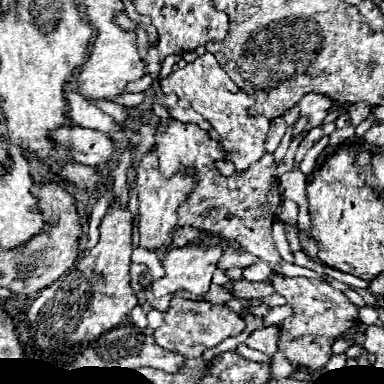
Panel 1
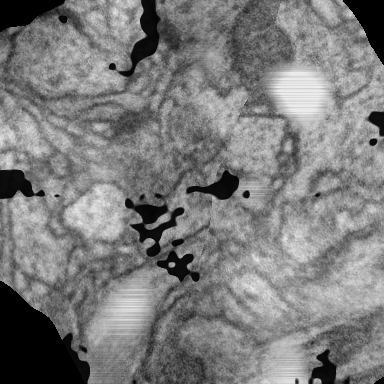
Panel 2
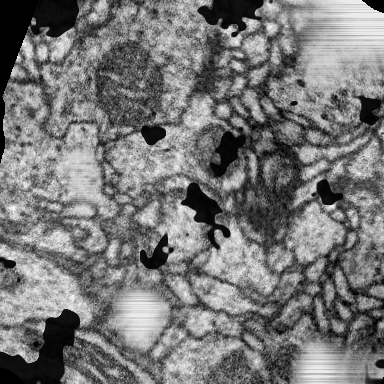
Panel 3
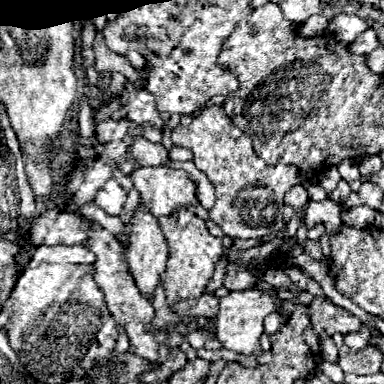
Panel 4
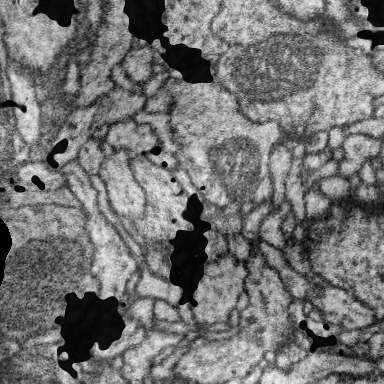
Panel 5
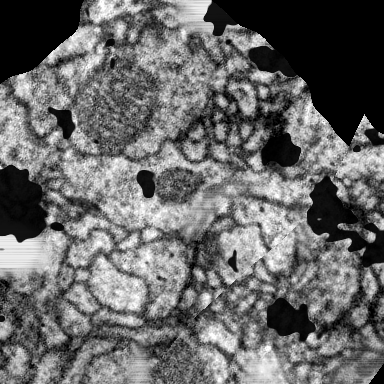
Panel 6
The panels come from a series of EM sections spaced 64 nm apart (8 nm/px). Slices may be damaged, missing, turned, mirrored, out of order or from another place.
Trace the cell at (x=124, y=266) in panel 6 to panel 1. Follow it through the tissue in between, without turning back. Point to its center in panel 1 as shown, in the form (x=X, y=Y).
(x=160, y=200)

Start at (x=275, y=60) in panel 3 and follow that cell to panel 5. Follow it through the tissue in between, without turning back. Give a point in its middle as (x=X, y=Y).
(x=337, y=189)

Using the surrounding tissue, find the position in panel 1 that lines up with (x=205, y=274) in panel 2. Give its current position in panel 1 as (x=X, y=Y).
(x=112, y=177)

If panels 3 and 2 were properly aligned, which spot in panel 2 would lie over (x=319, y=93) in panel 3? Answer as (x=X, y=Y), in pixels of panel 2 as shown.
(x=75, y=73)

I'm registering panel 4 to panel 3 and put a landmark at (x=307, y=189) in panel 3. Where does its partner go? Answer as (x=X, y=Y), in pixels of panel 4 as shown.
(x=277, y=293)

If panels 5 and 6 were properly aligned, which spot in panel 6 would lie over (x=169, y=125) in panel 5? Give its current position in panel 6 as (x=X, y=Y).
(x=108, y=213)

